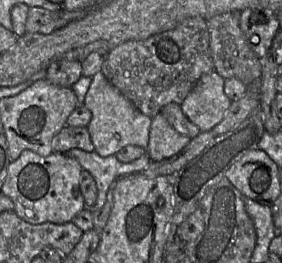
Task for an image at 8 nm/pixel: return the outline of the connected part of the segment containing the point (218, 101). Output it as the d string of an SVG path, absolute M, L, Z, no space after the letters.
M216 71L204 74L181 104L183 113L201 132L216 126L232 103L224 93L224 84Z

